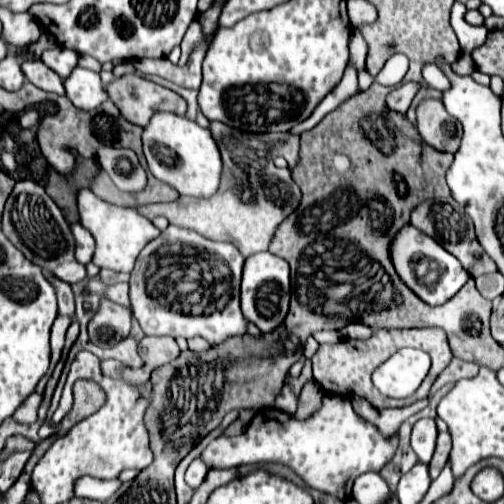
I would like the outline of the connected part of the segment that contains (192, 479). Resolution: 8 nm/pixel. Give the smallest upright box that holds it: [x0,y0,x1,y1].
[185,457,209,489]

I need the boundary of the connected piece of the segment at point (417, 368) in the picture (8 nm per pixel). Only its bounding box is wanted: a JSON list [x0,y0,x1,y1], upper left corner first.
[373,349,431,399]

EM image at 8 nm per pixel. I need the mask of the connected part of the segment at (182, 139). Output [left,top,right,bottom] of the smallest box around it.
[143,113,223,199]

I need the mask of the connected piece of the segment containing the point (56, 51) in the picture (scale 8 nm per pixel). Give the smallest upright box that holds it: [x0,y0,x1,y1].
[41,47,79,77]

